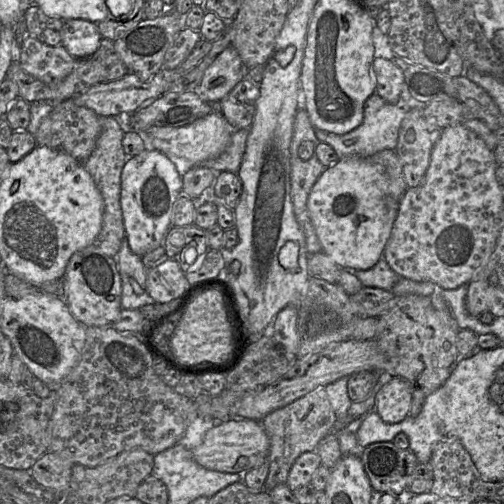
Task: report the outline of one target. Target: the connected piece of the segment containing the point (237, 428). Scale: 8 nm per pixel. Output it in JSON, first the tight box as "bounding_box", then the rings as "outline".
{"bounding_box":[192,418,270,474],"outline":[[[231,418],[208,430],[201,445],[192,453],[202,467],[219,472],[245,474],[259,467],[268,458],[270,443],[261,422],[245,418]]]}

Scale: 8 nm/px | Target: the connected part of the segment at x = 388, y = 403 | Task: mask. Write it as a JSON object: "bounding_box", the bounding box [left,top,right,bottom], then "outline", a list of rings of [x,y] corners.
{"bounding_box":[376,378,412,424],"outline":[[[393,378],[377,393],[376,413],[388,424],[396,424],[408,416],[412,400],[412,388],[401,378]]]}

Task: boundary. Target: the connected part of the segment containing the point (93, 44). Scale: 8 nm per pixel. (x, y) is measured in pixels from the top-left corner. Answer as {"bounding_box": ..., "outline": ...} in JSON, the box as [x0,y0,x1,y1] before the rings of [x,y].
{"bounding_box":[61,19,101,59],"outline":[[[83,19],[63,21],[61,45],[75,59],[92,56],[97,51],[101,39],[96,23]]]}

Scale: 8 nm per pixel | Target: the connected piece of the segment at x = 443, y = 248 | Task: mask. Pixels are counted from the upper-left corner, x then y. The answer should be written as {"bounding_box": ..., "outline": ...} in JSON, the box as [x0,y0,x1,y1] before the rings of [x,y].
{"bounding_box":[384,124,503,290],"outline":[[[463,124],[442,129],[440,138],[432,149],[430,164],[422,182],[416,187],[408,188],[399,202],[398,214],[384,249],[386,262],[399,277],[417,282],[429,281],[443,289],[451,290],[469,283],[473,276],[488,262],[503,226],[503,189],[499,186],[495,175],[498,166],[494,150],[489,149],[476,133]]]}

